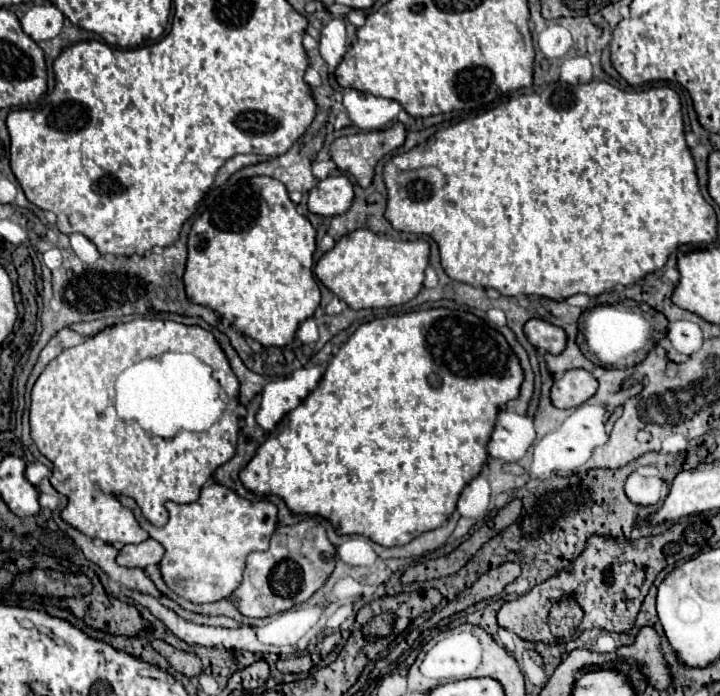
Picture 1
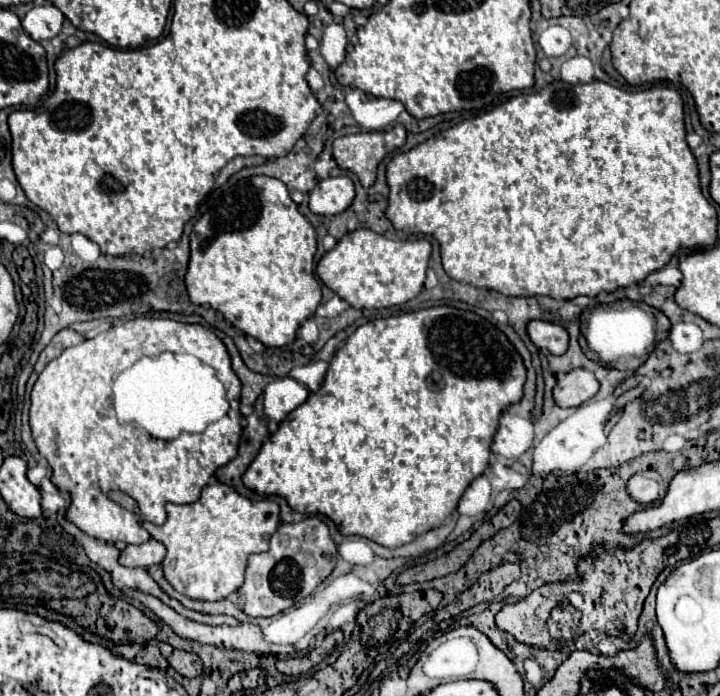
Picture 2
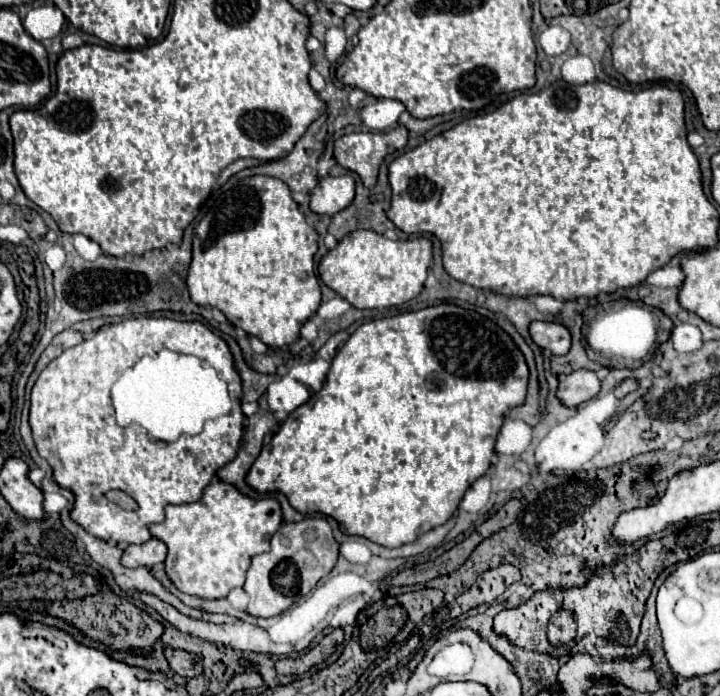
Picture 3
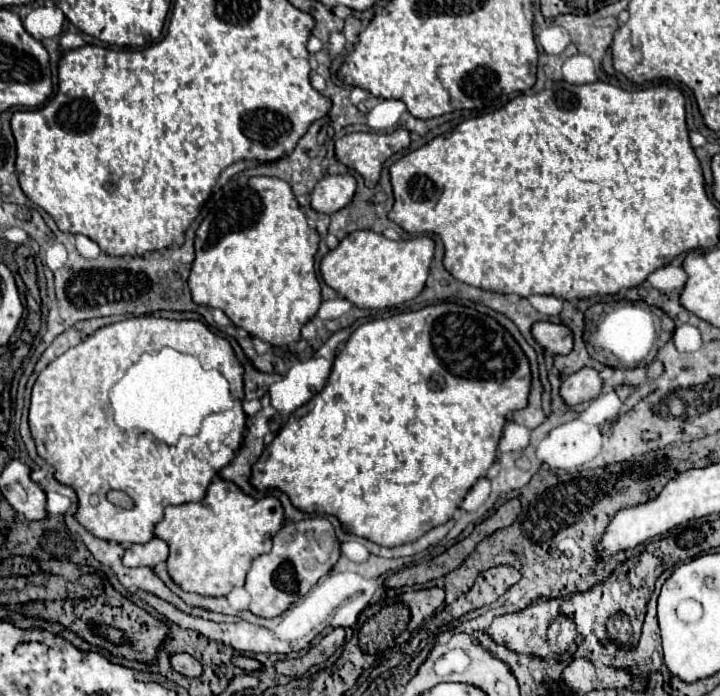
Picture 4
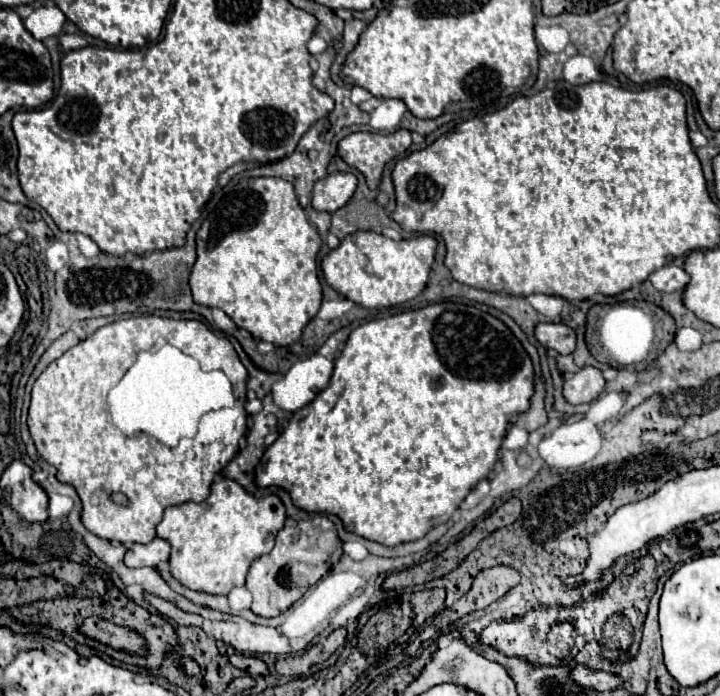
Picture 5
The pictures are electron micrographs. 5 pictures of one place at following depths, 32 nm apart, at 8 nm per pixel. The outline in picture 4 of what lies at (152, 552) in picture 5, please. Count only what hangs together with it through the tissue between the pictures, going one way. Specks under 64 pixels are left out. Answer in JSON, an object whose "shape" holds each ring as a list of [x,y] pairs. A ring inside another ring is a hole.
{"shape":[[[152,538],[146,544],[132,544],[124,554],[124,564],[130,568],[150,566],[154,568],[158,562],[166,562],[168,544],[160,538]]]}

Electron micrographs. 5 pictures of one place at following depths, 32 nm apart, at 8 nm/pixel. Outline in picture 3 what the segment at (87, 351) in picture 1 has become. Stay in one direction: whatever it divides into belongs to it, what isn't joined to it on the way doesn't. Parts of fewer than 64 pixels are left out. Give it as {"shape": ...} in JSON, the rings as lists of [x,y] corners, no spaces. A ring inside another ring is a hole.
{"shape":[[[133,316],[68,348],[40,372],[32,388],[30,428],[38,454],[54,470],[54,480],[76,496],[72,520],[100,540],[144,544],[152,538],[148,526],[164,520],[166,504],[198,502],[210,478],[234,460],[244,432],[240,398],[242,380],[224,338],[216,336],[202,322]],[[164,348],[198,356],[204,366],[218,370],[228,382],[232,398],[232,408],[222,416],[208,418],[200,434],[180,436],[172,444],[156,440],[148,432],[140,432],[140,428],[120,428],[110,396],[112,386],[120,380],[120,372],[132,368],[140,356]],[[114,488],[130,494],[138,508],[128,512],[108,502],[106,492]]]}

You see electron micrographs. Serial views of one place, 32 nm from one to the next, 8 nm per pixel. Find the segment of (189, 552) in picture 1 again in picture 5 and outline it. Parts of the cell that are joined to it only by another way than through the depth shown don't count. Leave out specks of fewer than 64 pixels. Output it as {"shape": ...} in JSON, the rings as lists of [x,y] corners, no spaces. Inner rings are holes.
{"shape":[[[220,476],[204,502],[168,506],[156,532],[172,544],[170,572],[176,580],[192,590],[228,594],[232,588],[244,586],[250,564],[272,550],[284,522],[286,506],[276,494],[254,498],[236,480]]]}

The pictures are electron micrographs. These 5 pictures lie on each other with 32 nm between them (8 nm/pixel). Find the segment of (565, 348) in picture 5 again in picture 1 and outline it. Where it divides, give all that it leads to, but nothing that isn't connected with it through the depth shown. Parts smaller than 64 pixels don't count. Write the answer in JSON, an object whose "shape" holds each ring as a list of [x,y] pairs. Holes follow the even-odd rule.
{"shape":[[[540,318],[528,320],[524,332],[536,348],[546,350],[550,354],[560,354],[566,348],[566,332],[560,326],[554,326],[546,320]]]}

